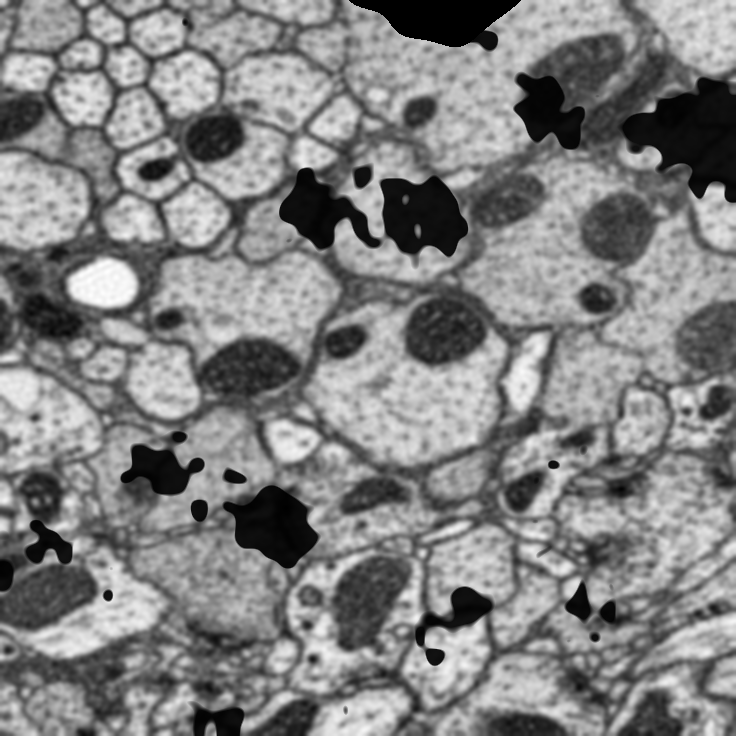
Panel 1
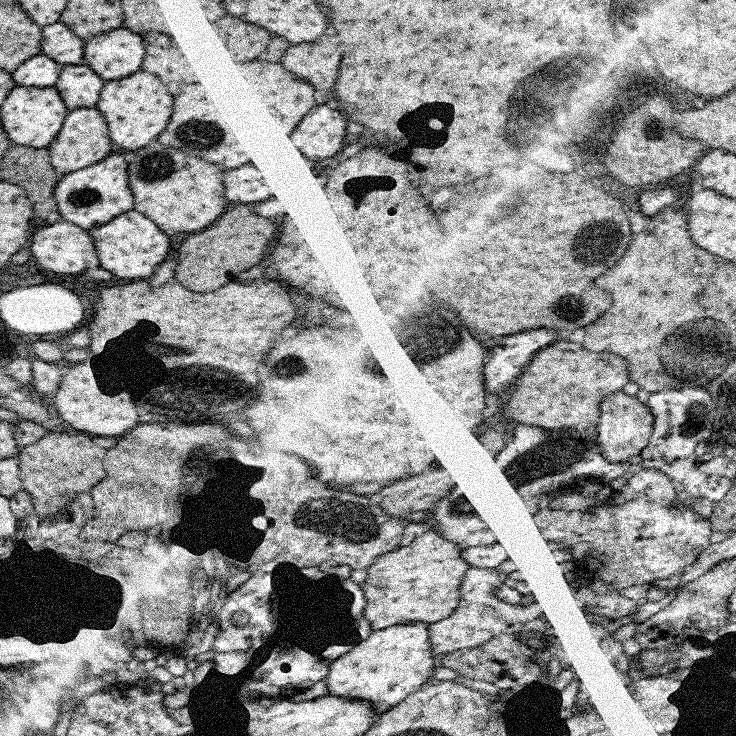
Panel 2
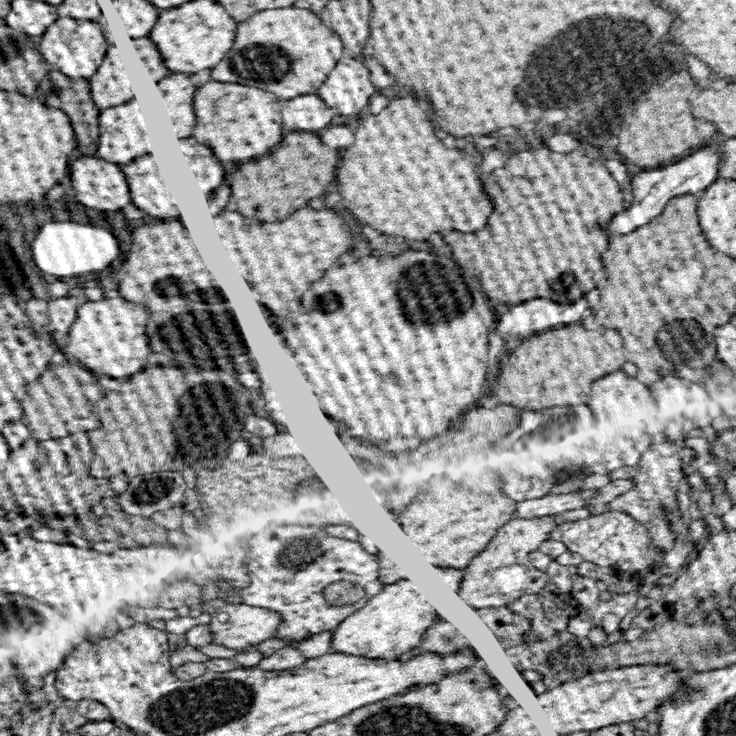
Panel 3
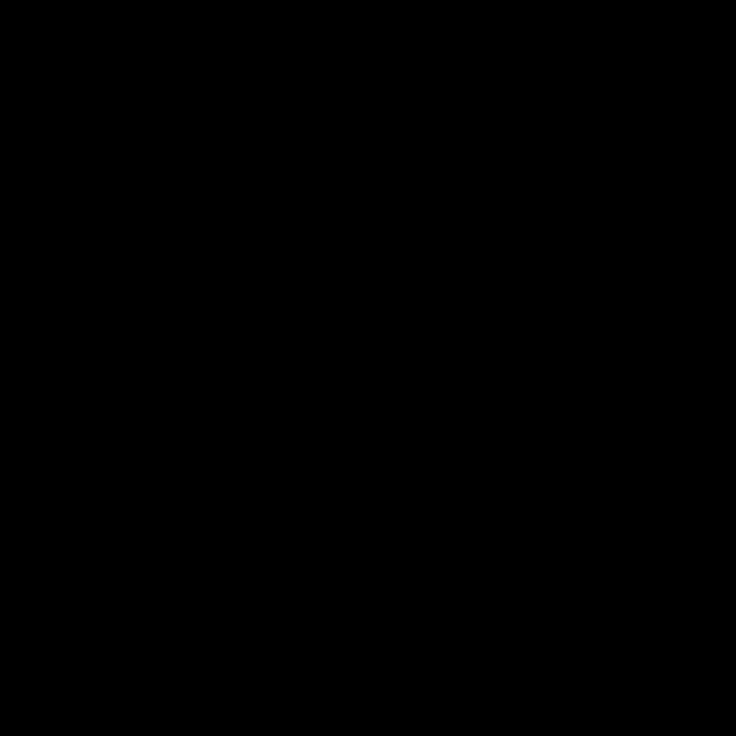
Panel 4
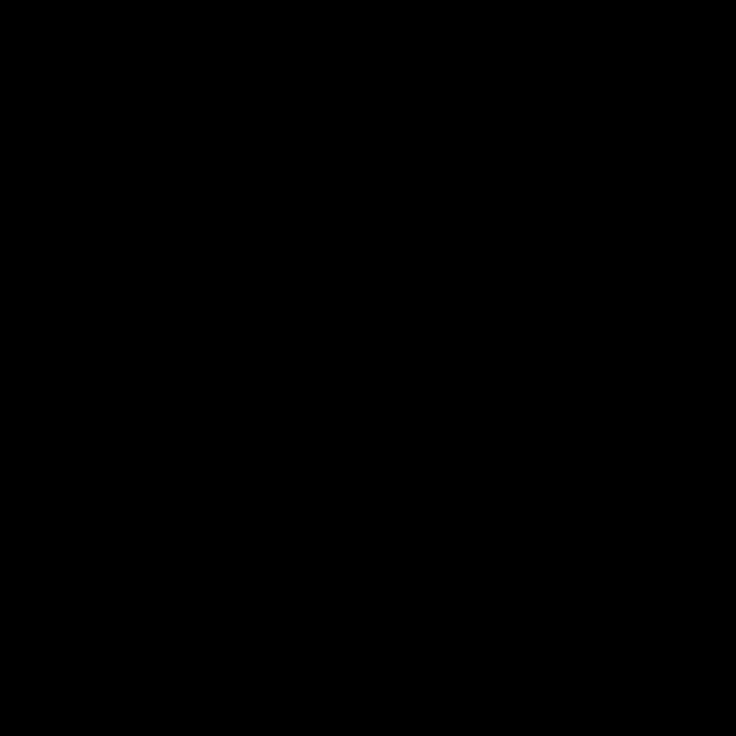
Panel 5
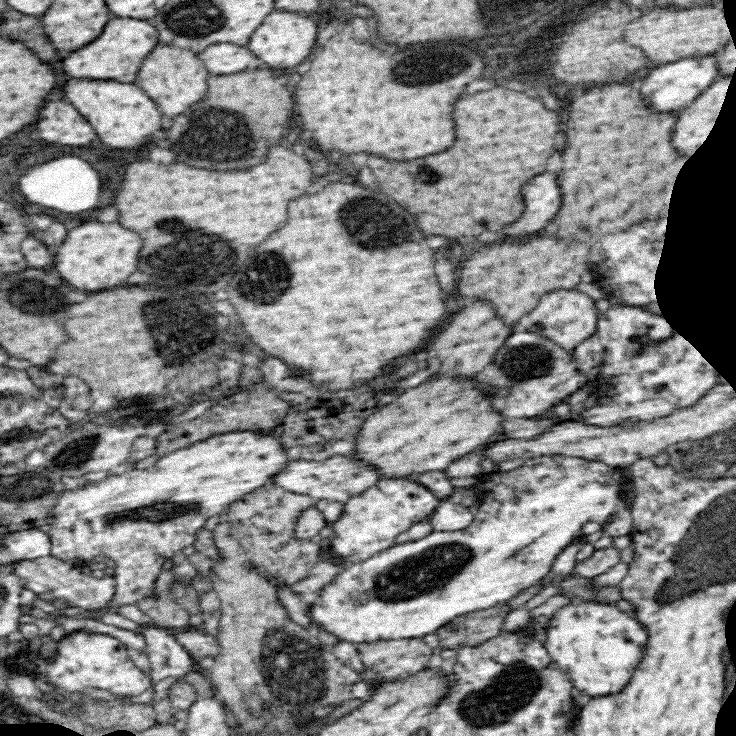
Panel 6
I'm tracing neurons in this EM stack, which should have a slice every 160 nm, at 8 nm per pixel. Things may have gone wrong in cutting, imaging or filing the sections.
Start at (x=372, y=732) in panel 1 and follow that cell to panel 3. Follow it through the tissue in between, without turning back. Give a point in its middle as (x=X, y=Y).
(x=132, y=675)

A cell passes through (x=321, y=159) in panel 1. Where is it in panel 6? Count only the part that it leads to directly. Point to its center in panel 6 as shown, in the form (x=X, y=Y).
(x=225, y=59)

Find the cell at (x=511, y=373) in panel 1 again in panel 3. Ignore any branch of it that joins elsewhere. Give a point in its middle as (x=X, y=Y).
(x=540, y=315)

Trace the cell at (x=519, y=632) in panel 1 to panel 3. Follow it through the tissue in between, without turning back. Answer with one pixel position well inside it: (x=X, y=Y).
(x=502, y=574)

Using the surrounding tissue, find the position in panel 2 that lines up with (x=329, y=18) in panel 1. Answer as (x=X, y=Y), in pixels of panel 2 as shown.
(x=312, y=32)

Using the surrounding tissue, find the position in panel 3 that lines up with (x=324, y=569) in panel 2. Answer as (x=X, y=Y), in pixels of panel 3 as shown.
(x=326, y=532)

